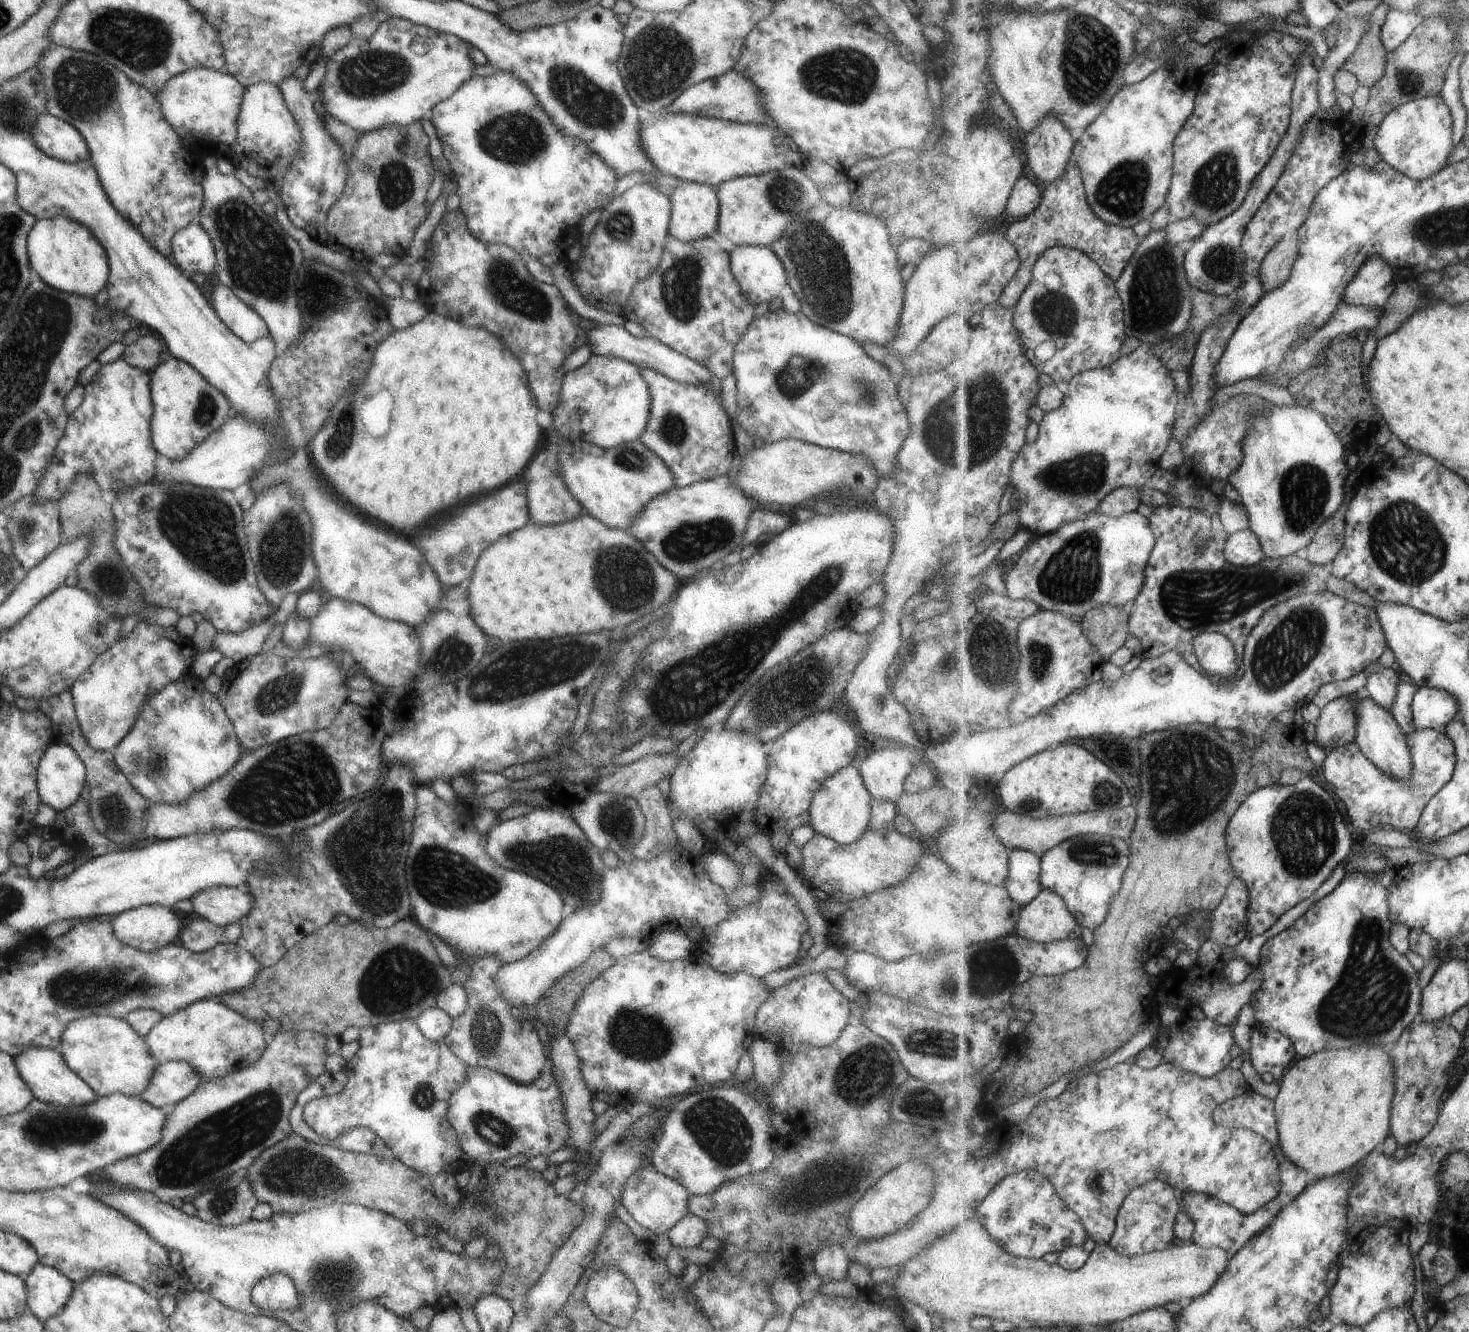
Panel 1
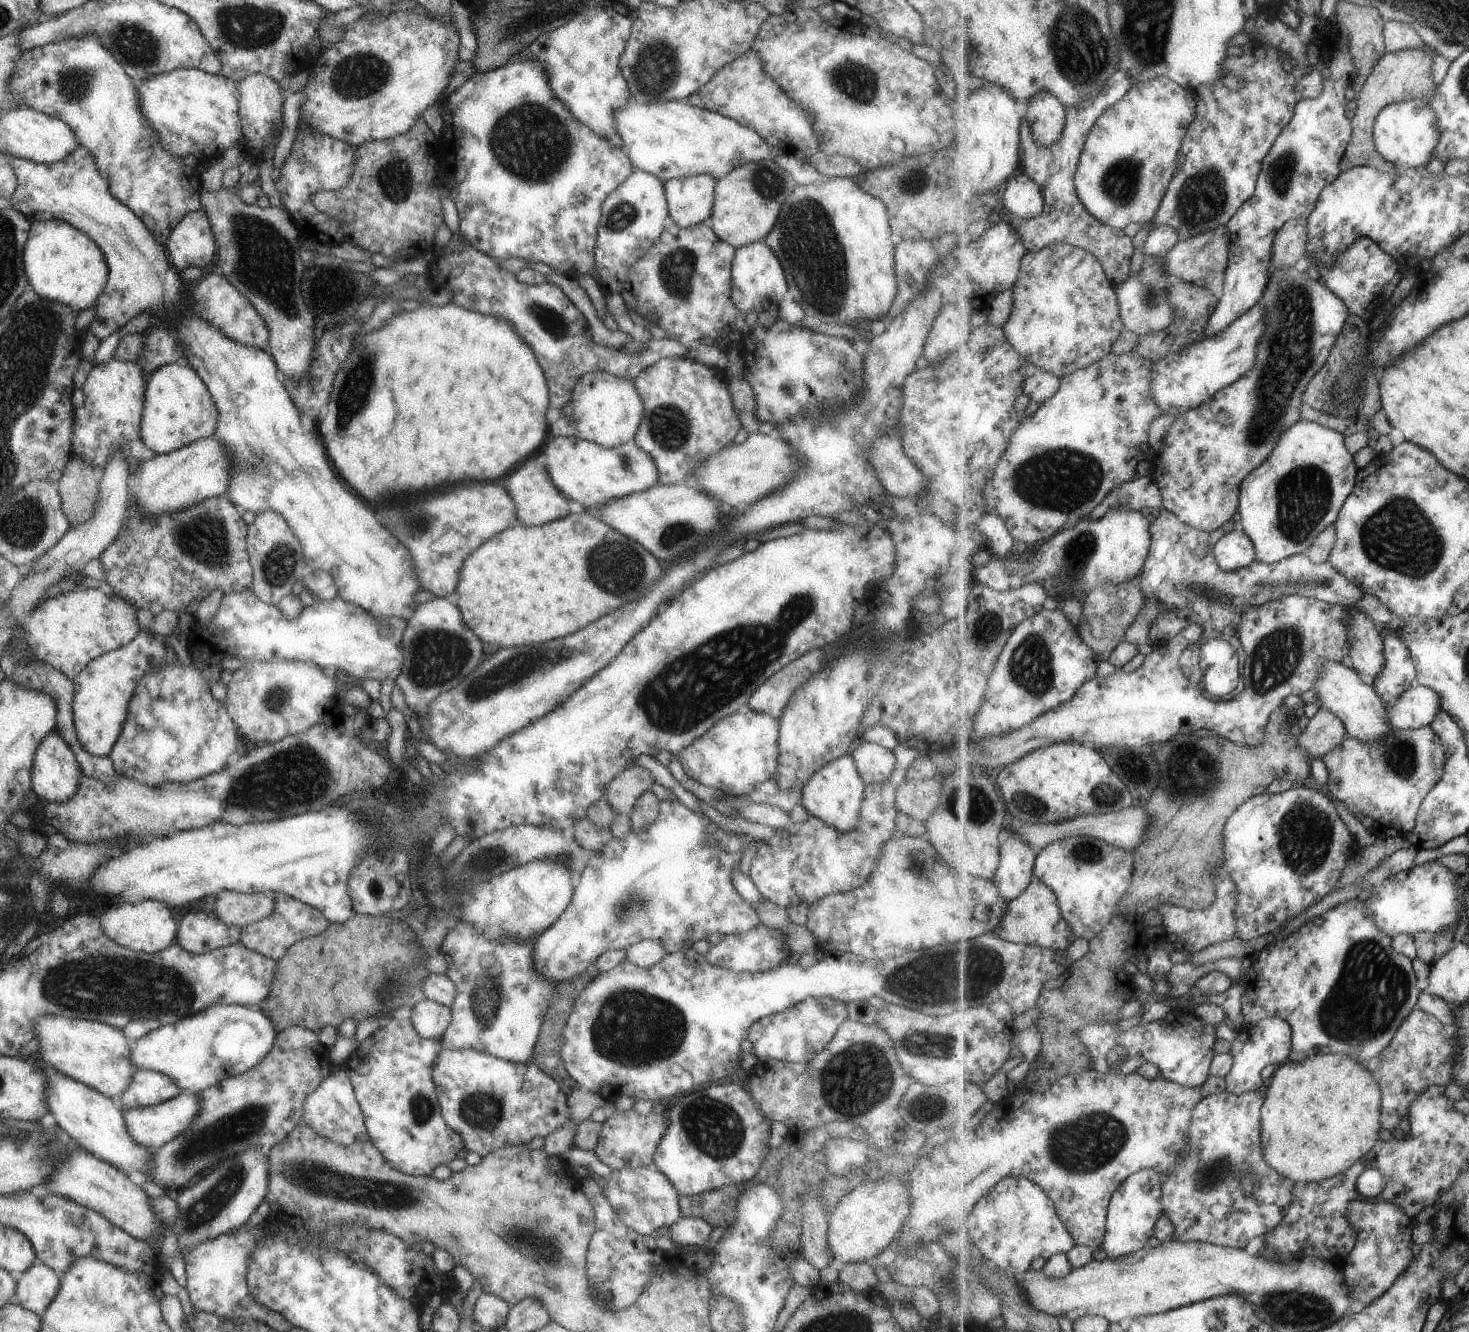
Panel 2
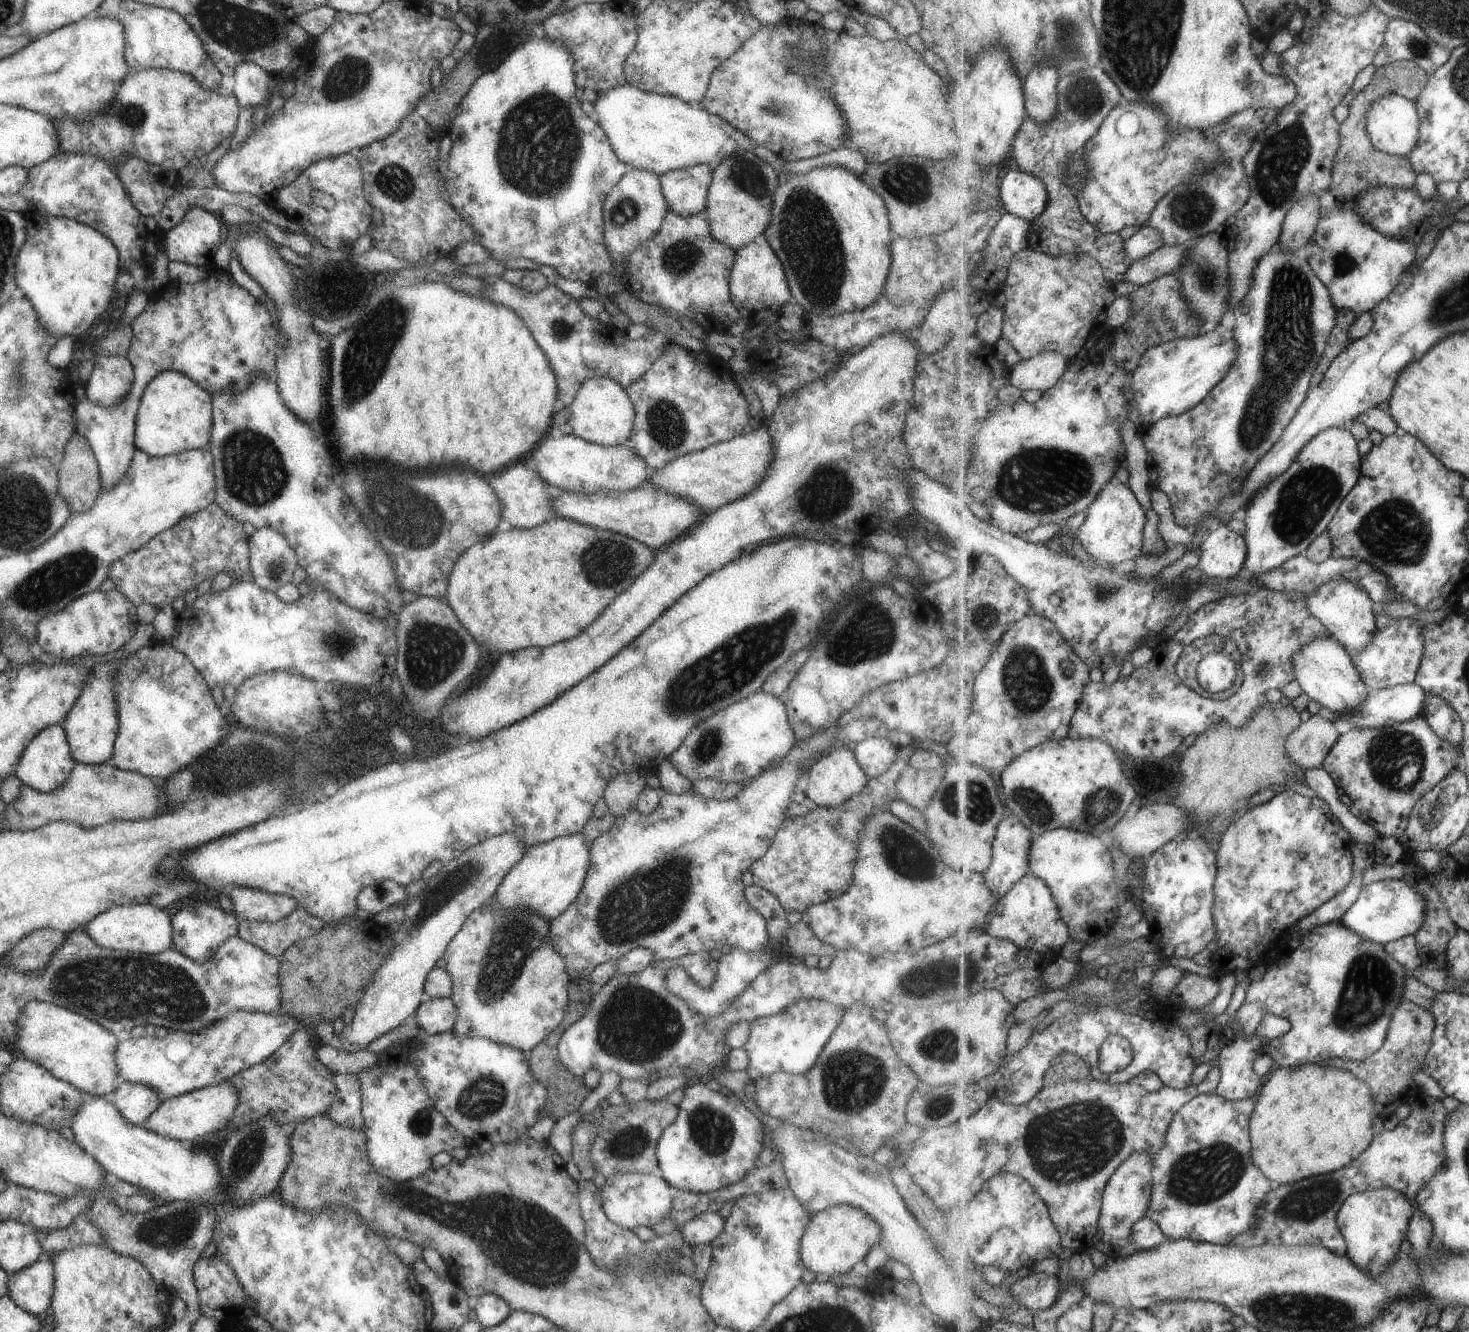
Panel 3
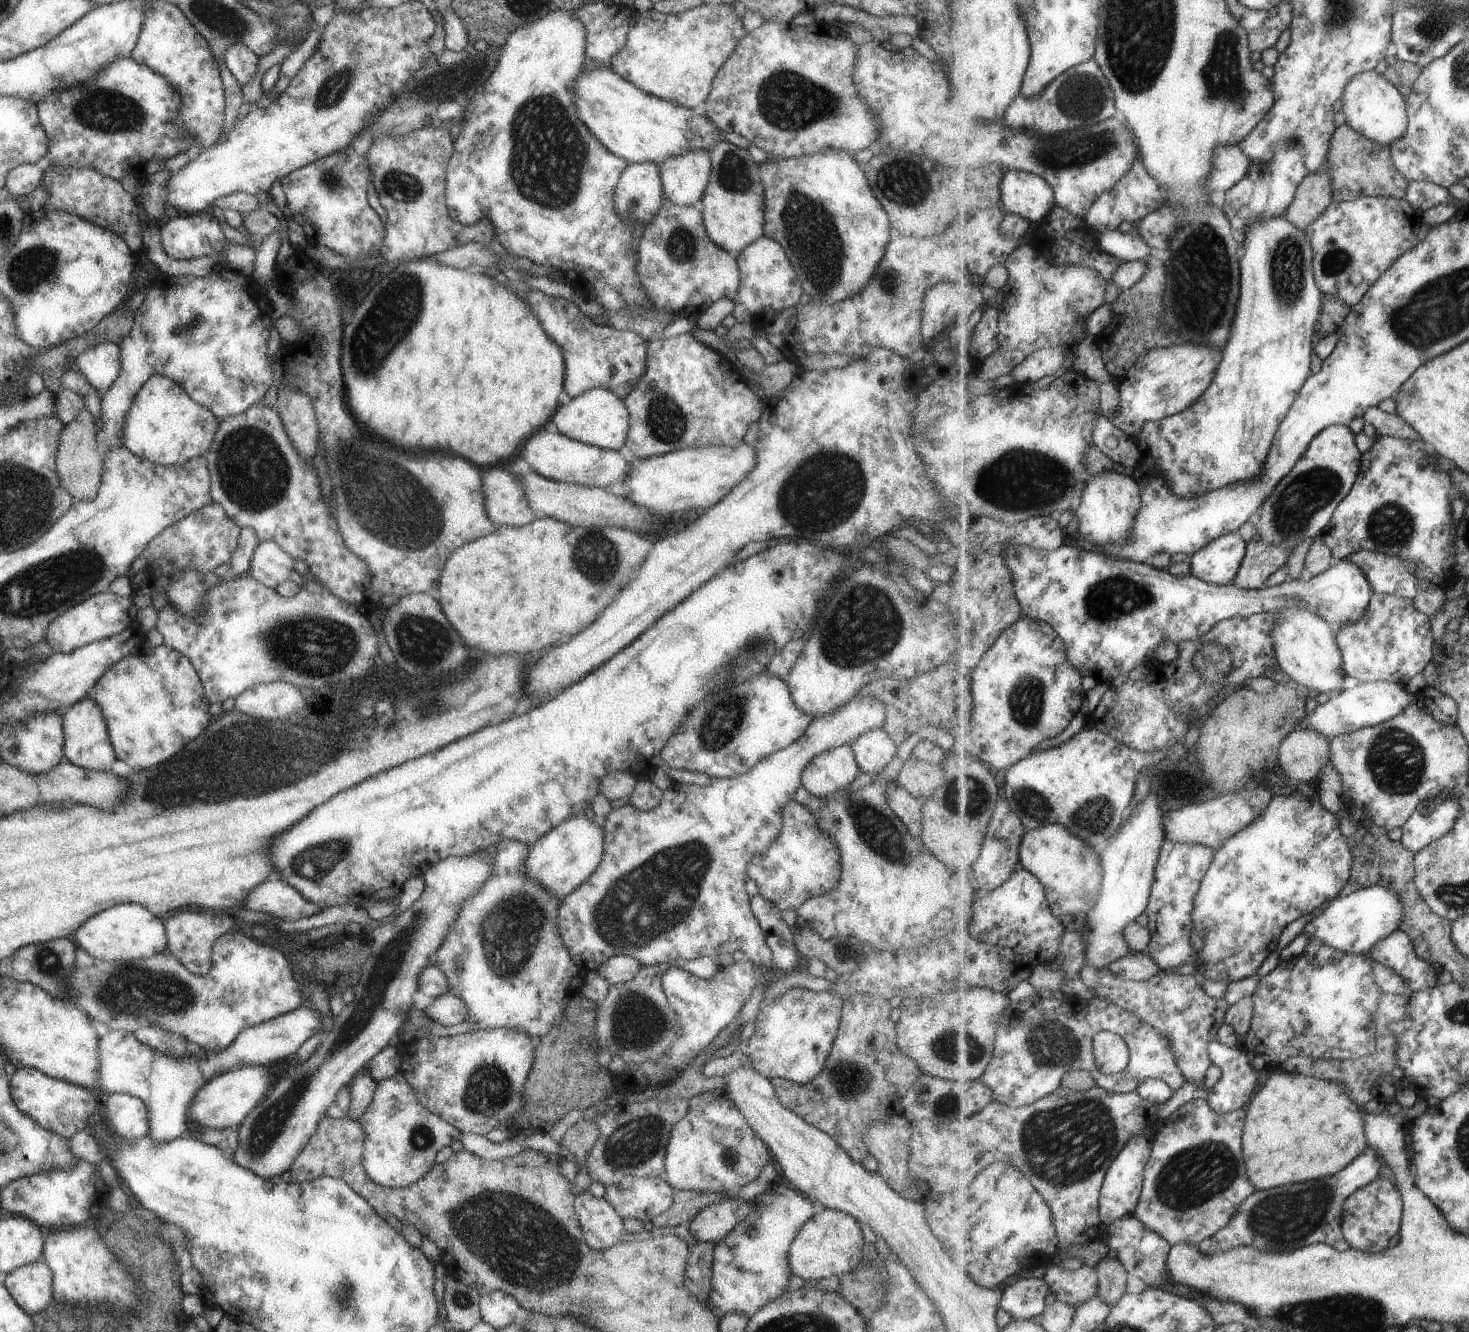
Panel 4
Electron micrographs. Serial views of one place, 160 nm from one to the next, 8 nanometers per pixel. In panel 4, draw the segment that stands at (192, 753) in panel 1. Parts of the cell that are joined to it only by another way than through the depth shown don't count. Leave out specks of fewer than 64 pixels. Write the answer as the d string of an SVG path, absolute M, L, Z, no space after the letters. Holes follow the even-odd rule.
M163 644L148 650L127 653L103 672L85 697L93 699L103 713L115 759L125 762L125 766L134 770L157 767L159 763L169 760L190 740L199 736L212 721L207 713L210 702L203 694L200 678L192 664L175 649Z

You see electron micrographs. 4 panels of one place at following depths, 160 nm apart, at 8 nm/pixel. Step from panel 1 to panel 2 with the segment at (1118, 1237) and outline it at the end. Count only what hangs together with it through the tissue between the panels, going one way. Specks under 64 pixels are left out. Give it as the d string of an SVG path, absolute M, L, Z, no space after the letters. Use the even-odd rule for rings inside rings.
M1153 1169L1140 1170L1131 1175L1112 1196L1106 1224L1106 1238L1101 1246L1107 1256L1116 1259L1130 1255L1147 1247L1149 1240L1156 1236L1156 1225L1165 1215L1162 1203L1163 1177L1160 1172Z

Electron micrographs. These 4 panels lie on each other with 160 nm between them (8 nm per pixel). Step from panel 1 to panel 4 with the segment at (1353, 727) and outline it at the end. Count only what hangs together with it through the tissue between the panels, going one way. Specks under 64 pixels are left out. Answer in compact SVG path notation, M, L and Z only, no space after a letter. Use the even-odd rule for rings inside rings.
M1297 727L1280 747L1277 772L1291 780L1311 782L1330 763L1331 738L1315 729Z

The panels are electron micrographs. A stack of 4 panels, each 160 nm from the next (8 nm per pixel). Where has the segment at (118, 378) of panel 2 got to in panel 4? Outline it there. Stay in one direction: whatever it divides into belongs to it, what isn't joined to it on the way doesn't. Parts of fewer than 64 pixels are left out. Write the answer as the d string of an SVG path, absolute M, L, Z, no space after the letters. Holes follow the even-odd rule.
M110 342L96 344L74 359L79 372L97 391L105 392L117 378L120 358L116 344Z

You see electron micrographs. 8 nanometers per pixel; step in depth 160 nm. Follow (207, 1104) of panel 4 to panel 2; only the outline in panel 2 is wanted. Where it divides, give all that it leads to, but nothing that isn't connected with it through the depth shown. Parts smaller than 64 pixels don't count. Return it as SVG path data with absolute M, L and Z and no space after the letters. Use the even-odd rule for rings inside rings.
M180 1092L173 1098L164 1100L154 1107L128 1108L122 1110L122 1119L129 1138L143 1148L154 1150L158 1146L165 1144L194 1119L198 1111L198 1096L183 1094Z

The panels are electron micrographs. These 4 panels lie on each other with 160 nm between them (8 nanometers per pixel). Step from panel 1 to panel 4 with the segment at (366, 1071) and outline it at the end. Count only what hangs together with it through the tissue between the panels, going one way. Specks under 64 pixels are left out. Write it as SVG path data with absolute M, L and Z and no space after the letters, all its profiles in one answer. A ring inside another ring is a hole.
M399 1073L389 1078L376 1081L371 1102L357 1122L363 1129L362 1164L367 1178L384 1187L406 1187L420 1179L433 1165L436 1152L444 1146L449 1146L461 1133L447 1121L441 1120L430 1113L418 1100L413 1089Z

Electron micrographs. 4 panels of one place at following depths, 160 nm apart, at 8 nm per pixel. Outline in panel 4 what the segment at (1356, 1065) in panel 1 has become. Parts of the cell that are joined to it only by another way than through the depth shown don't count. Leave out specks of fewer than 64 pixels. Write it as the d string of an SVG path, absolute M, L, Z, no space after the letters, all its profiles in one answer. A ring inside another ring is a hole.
M1277 1066L1263 1087L1253 1095L1244 1126L1243 1148L1246 1169L1258 1190L1320 1179L1347 1168L1370 1146L1366 1135L1366 1114L1337 1081L1292 1073Z

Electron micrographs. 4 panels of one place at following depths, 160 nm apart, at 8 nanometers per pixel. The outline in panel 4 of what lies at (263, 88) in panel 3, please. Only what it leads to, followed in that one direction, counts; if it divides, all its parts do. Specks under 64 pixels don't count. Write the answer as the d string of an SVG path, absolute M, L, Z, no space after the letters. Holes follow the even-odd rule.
M234 44L226 48L223 60L240 87L249 82L249 79L256 73L257 63L261 62L253 52L242 44Z

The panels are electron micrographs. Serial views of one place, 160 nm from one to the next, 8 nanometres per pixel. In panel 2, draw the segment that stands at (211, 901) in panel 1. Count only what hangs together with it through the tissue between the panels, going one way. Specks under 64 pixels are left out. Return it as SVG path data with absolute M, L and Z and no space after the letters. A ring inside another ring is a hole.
M221 891L214 898L212 913L225 926L235 925L241 928L264 919L273 908L272 898L265 892Z

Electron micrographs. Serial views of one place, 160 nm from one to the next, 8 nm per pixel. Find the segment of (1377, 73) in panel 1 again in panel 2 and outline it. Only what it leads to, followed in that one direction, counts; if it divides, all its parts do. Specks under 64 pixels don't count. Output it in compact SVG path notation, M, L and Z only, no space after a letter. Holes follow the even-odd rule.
M1351 3L1339 4L1337 21L1350 32L1350 53L1361 76L1368 76L1388 53L1384 37L1385 20L1380 10Z

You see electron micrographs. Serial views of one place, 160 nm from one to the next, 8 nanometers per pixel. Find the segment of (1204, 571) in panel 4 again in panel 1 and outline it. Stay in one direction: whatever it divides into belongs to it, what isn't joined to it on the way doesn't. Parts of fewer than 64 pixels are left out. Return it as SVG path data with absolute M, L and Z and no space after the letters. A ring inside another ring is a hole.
M1251 529L1230 535L1223 548L1225 560L1237 567L1250 568L1263 563L1266 552Z

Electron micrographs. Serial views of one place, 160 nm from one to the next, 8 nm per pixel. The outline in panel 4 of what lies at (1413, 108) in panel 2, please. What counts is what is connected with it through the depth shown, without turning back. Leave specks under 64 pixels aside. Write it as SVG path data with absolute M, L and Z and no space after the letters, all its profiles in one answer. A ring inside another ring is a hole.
M1374 71L1359 73L1346 86L1343 96L1343 113L1355 130L1382 145L1393 145L1406 135L1410 126L1410 112L1406 97L1384 74Z

